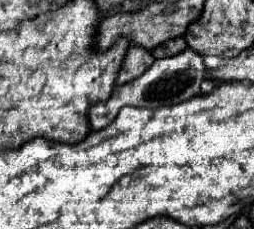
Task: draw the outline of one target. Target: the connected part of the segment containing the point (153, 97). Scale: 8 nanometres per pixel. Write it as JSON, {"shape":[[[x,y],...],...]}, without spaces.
{"shape":[[[186,48],[178,56],[156,60],[152,64],[152,68],[148,68],[138,80],[132,80],[124,86],[116,86],[108,102],[92,106],[90,108],[90,126],[92,126],[92,130],[106,128],[118,116],[120,108],[124,108],[124,106],[156,110],[160,106],[174,106],[184,100],[190,100],[196,94],[200,94],[200,86],[204,80],[206,80],[206,66],[202,62],[202,56],[190,48]]]}

